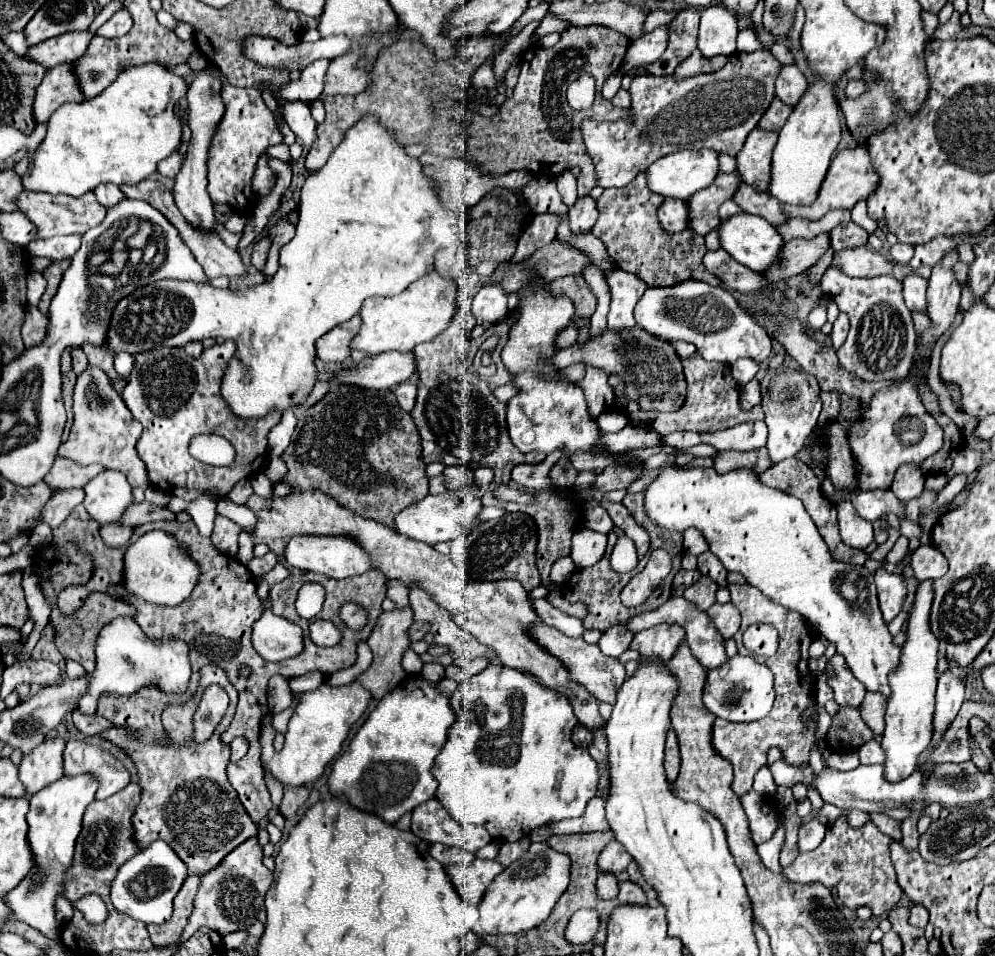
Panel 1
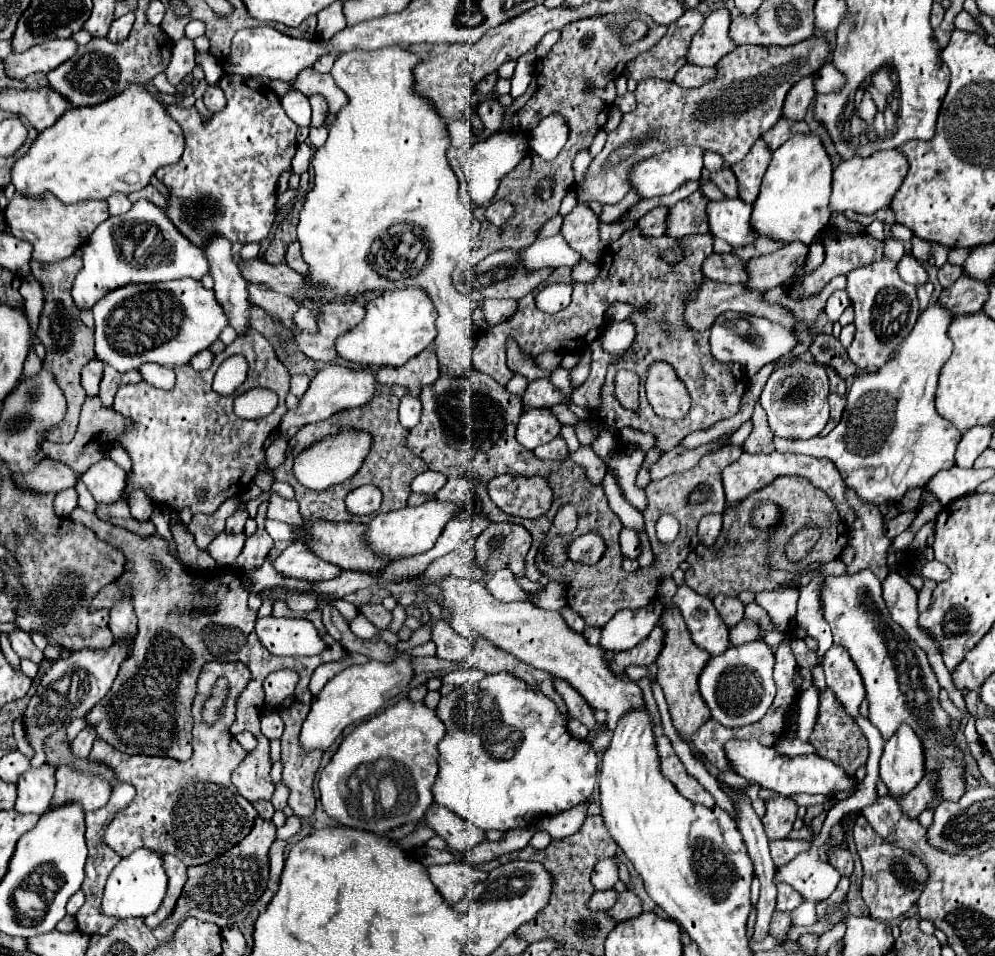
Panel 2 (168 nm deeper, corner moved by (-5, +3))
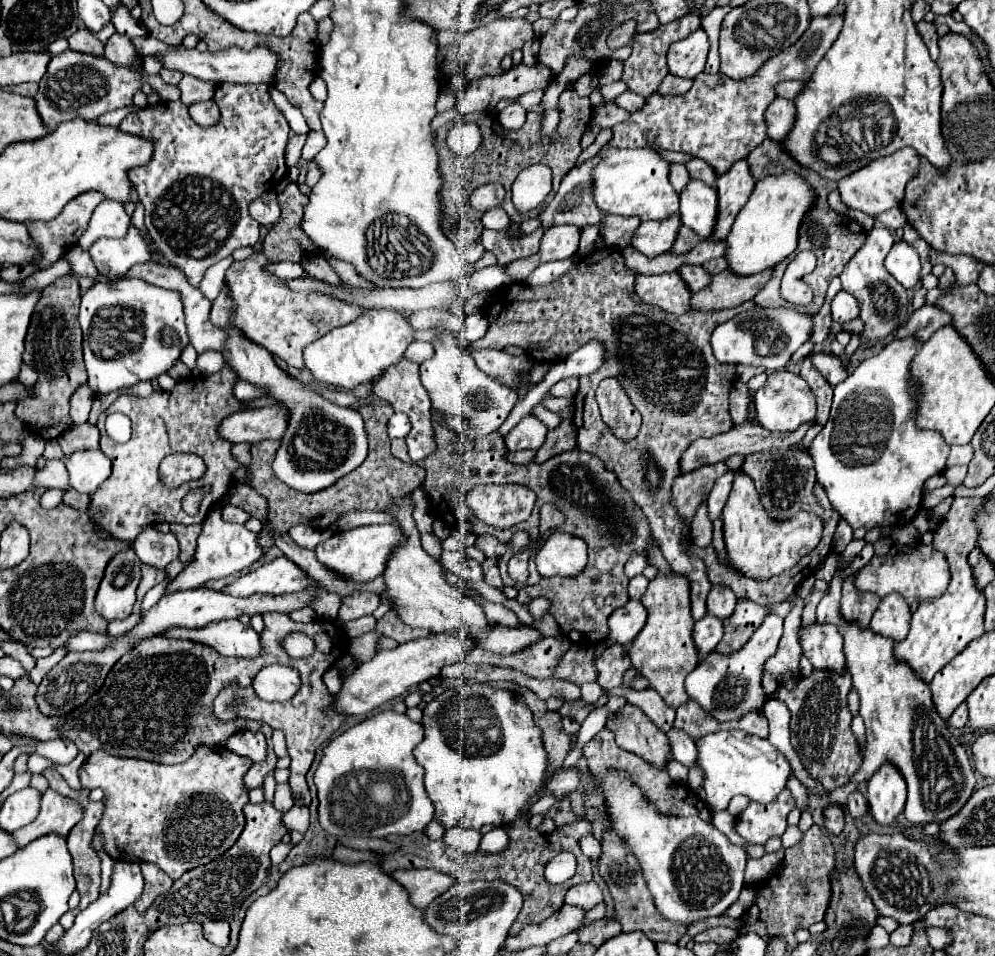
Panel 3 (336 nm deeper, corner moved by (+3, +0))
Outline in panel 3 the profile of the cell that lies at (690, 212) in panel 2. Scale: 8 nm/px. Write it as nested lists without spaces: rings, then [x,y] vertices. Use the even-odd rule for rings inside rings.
[[[673,214],[671,218],[665,218],[665,220],[641,222],[641,226],[637,228],[631,244],[639,252],[653,258],[653,256],[673,248],[673,242],[677,238],[679,228],[681,228],[681,216],[679,214]]]

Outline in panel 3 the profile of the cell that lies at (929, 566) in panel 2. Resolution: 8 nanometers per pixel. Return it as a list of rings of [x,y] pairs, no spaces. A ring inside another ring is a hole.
[[[913,542],[913,544],[895,543],[891,548],[896,549],[892,549],[883,558],[873,556],[871,562],[857,572],[855,582],[857,582],[859,590],[877,592],[881,598],[885,594],[899,592],[909,604],[913,600],[923,602],[929,598],[939,598],[939,594],[943,594],[943,590],[949,584],[949,566],[947,566],[947,560],[943,558],[943,554],[933,550],[933,546],[923,546],[921,542]]]

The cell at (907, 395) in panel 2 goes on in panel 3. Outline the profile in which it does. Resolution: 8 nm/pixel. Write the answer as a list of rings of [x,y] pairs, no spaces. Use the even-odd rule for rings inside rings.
[[[915,336],[895,338],[877,356],[863,360],[841,384],[837,384],[829,422],[807,450],[827,498],[831,498],[835,510],[851,524],[853,530],[861,526],[869,530],[873,526],[901,526],[911,522],[921,508],[921,490],[925,480],[935,474],[943,474],[945,470],[951,446],[943,440],[941,432],[921,430],[917,426],[921,388],[911,378],[911,362],[919,350],[917,344],[921,342]]]

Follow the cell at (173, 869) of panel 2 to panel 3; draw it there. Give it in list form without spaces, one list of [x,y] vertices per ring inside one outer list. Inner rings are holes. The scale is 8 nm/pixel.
[[[141,864],[141,872],[147,882],[147,888],[143,890],[143,898],[135,904],[137,912],[145,912],[155,902],[157,896],[169,892],[169,888],[173,886],[173,880],[155,864]]]

